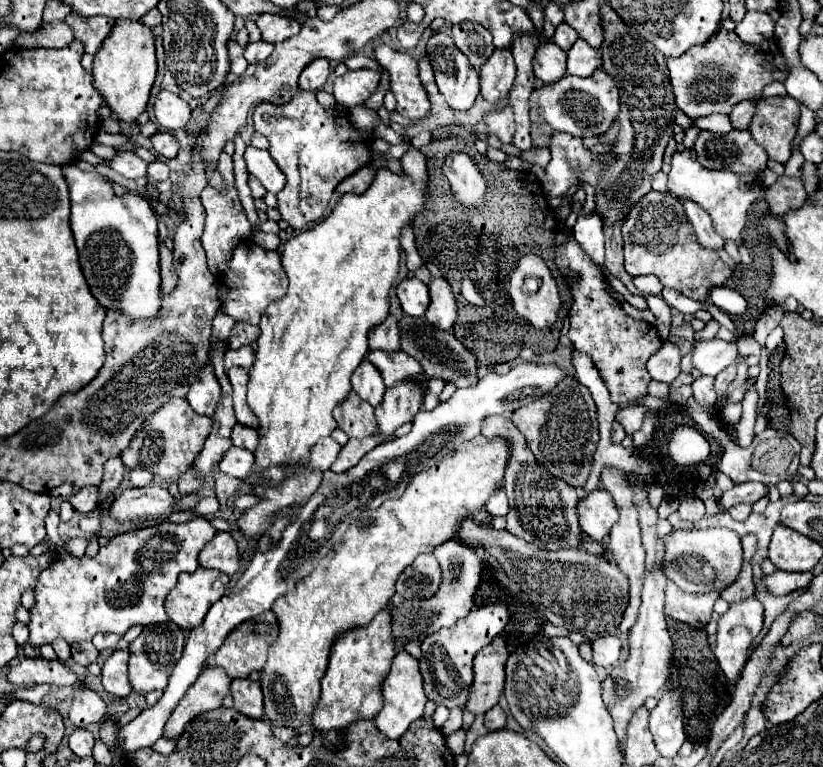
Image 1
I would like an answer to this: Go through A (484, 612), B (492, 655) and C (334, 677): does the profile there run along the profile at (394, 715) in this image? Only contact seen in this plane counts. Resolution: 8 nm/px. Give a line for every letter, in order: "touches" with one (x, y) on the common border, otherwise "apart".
A: touches (422, 681)
B: apart
C: touches (382, 686)

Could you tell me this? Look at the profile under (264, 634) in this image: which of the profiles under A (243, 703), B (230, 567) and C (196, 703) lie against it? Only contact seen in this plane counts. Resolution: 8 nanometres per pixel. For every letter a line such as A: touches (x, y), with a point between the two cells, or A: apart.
A: touches (240, 677)
B: apart
C: touches (221, 667)

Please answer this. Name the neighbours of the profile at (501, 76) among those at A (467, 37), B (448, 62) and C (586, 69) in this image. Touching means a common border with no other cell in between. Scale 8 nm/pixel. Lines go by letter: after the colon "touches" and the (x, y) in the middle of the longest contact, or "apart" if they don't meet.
A: touches (487, 59)
B: touches (479, 82)
C: apart

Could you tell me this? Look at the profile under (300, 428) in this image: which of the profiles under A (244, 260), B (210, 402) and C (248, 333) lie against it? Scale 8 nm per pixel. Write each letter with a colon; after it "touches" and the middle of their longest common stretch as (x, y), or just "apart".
A: touches (286, 288)
B: apart
C: touches (258, 336)

